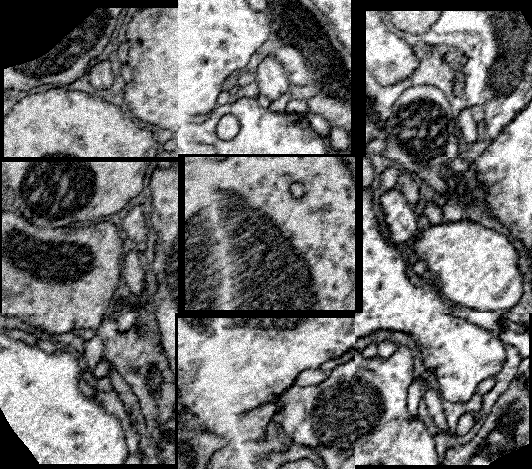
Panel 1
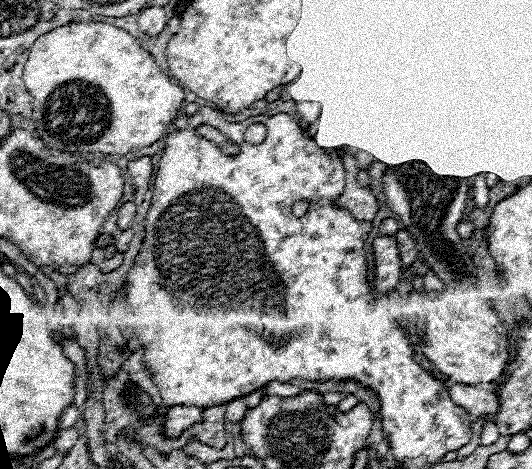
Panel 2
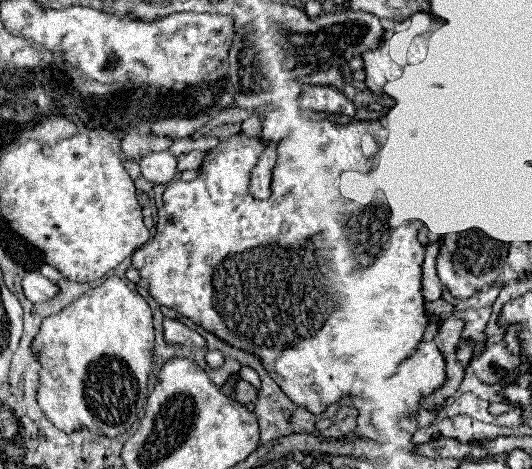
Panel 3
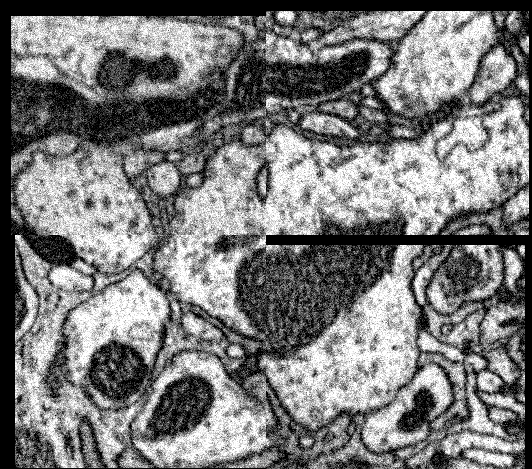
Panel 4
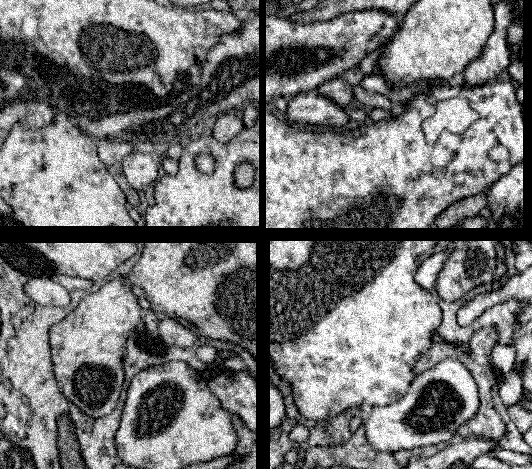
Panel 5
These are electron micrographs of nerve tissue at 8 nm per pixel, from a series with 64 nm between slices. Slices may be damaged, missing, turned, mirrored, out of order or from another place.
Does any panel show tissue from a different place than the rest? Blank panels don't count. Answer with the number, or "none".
none

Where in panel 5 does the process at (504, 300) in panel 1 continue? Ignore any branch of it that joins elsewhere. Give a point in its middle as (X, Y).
(441, 35)

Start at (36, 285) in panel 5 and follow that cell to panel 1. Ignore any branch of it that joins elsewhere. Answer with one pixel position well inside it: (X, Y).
(101, 77)

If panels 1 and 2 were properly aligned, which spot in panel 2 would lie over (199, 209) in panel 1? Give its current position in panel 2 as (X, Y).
(193, 184)

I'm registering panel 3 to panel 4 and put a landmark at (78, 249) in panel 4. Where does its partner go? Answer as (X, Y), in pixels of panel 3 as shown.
(55, 255)

